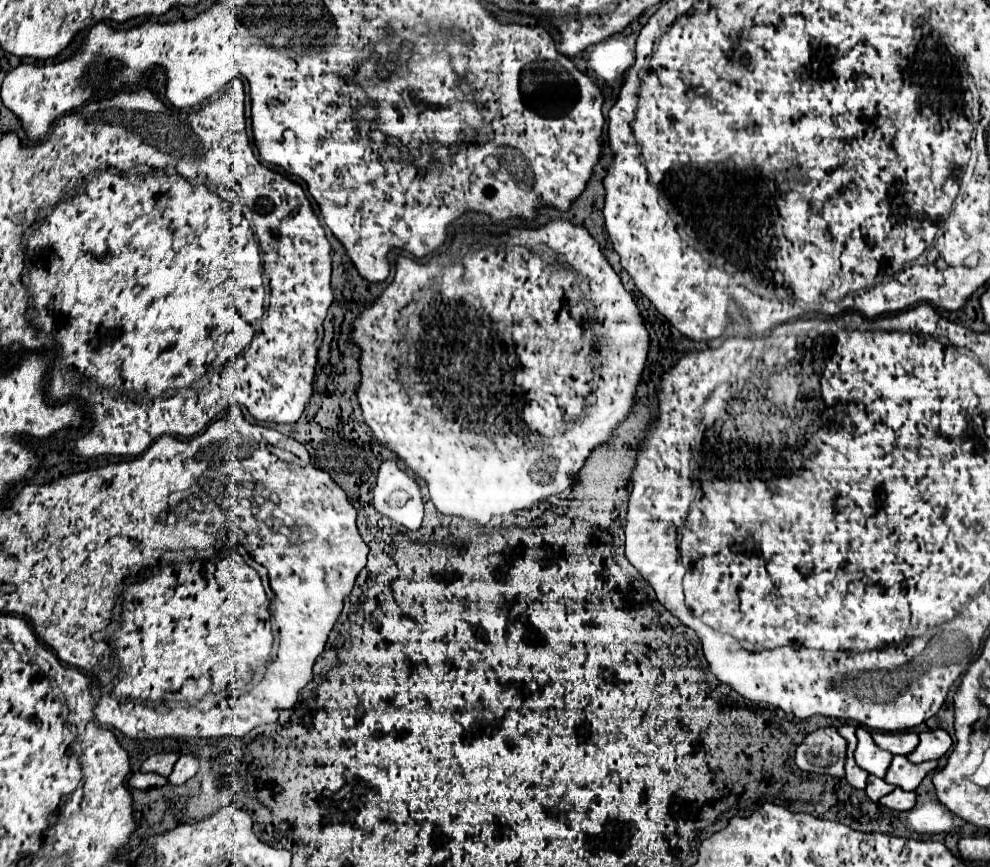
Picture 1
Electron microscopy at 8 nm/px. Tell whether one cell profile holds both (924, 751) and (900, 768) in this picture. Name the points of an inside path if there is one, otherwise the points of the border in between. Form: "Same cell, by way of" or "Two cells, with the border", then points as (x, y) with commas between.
Two cells, with the border (905, 756), (910, 762), (913, 762), (914, 764), (919, 764), (920, 762), (927, 761), (938, 761)

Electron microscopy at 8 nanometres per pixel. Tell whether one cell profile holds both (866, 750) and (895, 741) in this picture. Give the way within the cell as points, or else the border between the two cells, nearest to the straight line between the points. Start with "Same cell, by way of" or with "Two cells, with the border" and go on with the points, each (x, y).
Two cells, with the border (872, 732), (874, 742), (880, 748), (883, 748), (884, 750), (891, 752), (893, 755)

